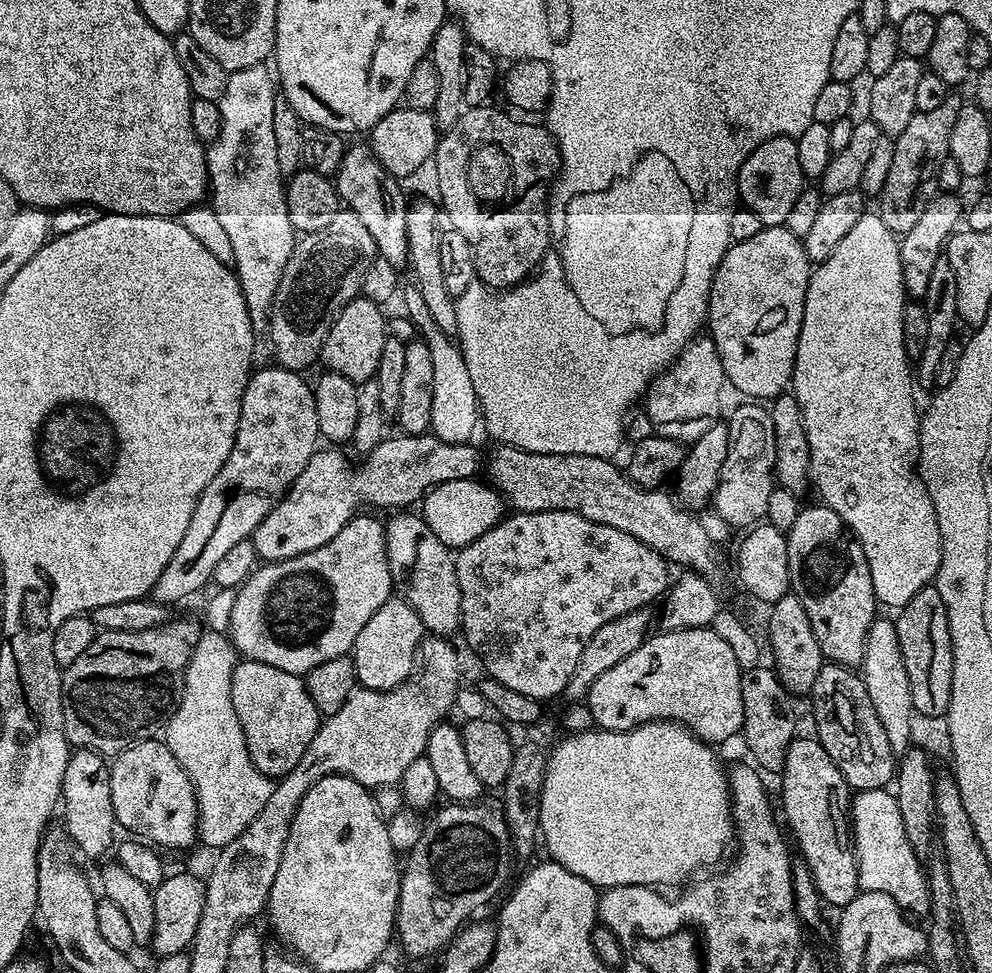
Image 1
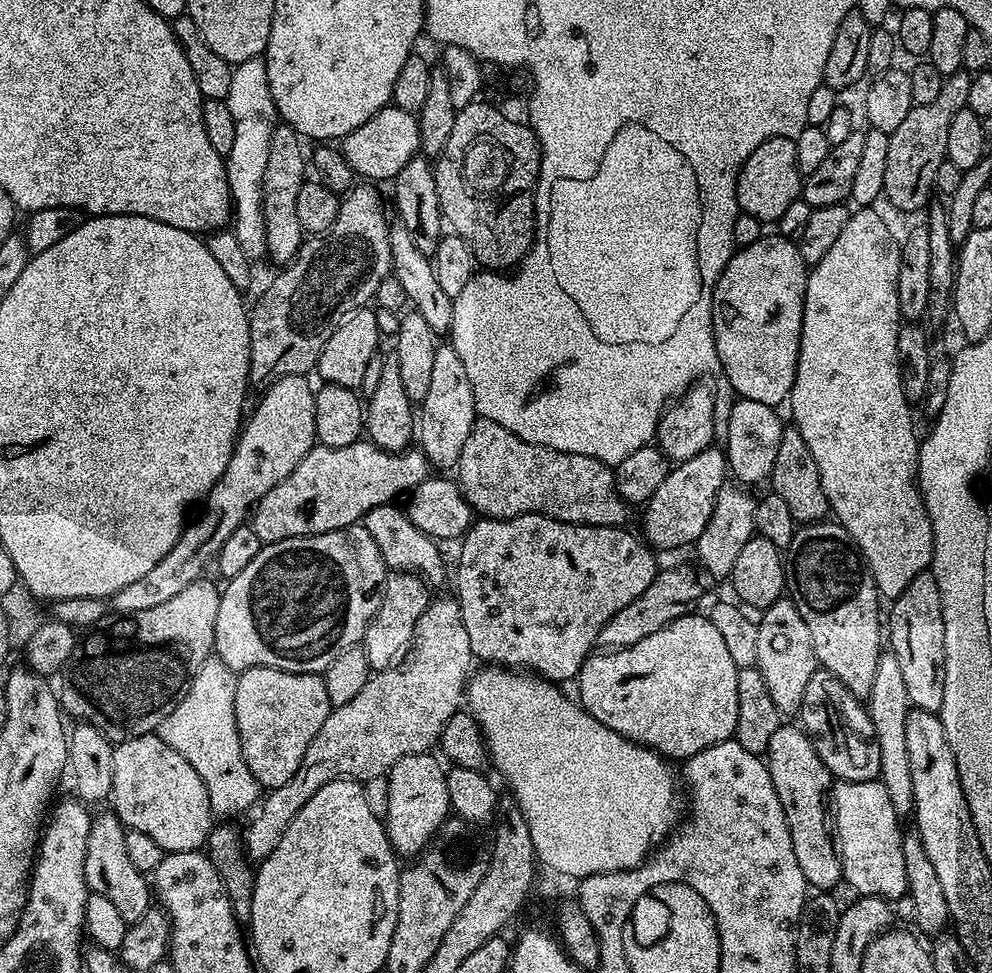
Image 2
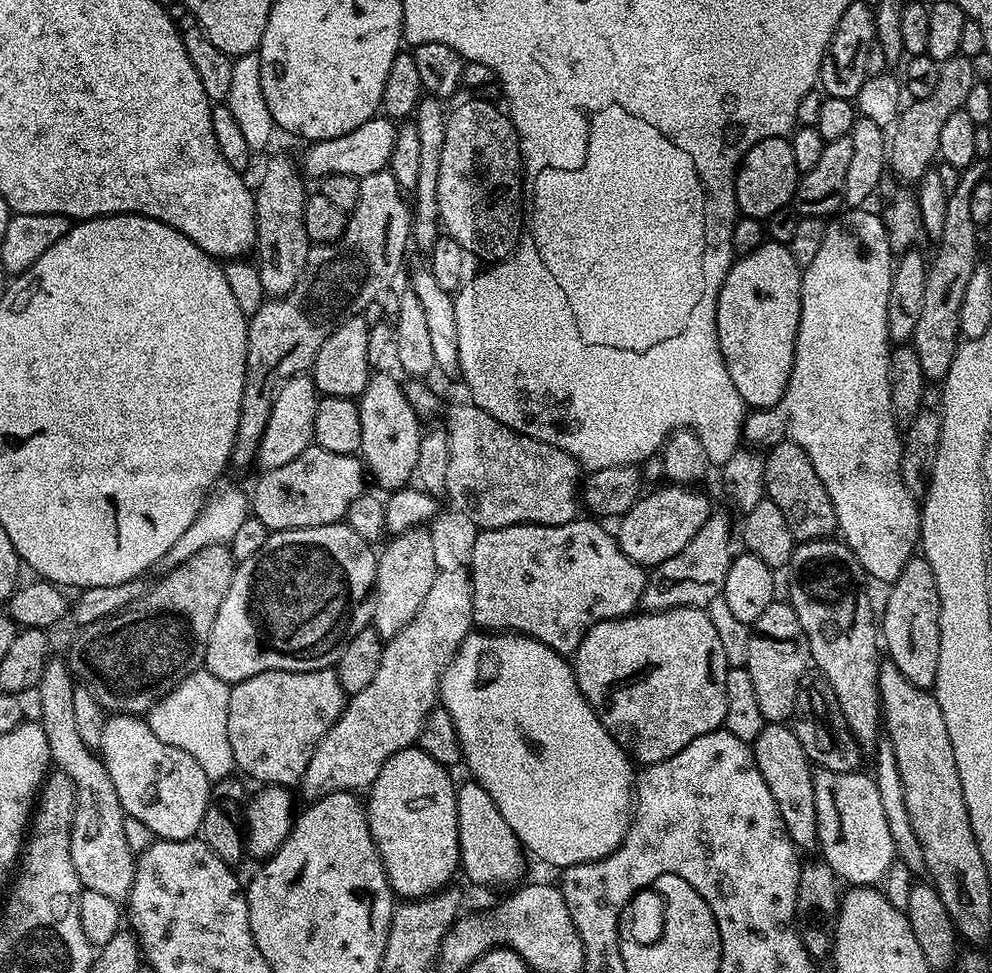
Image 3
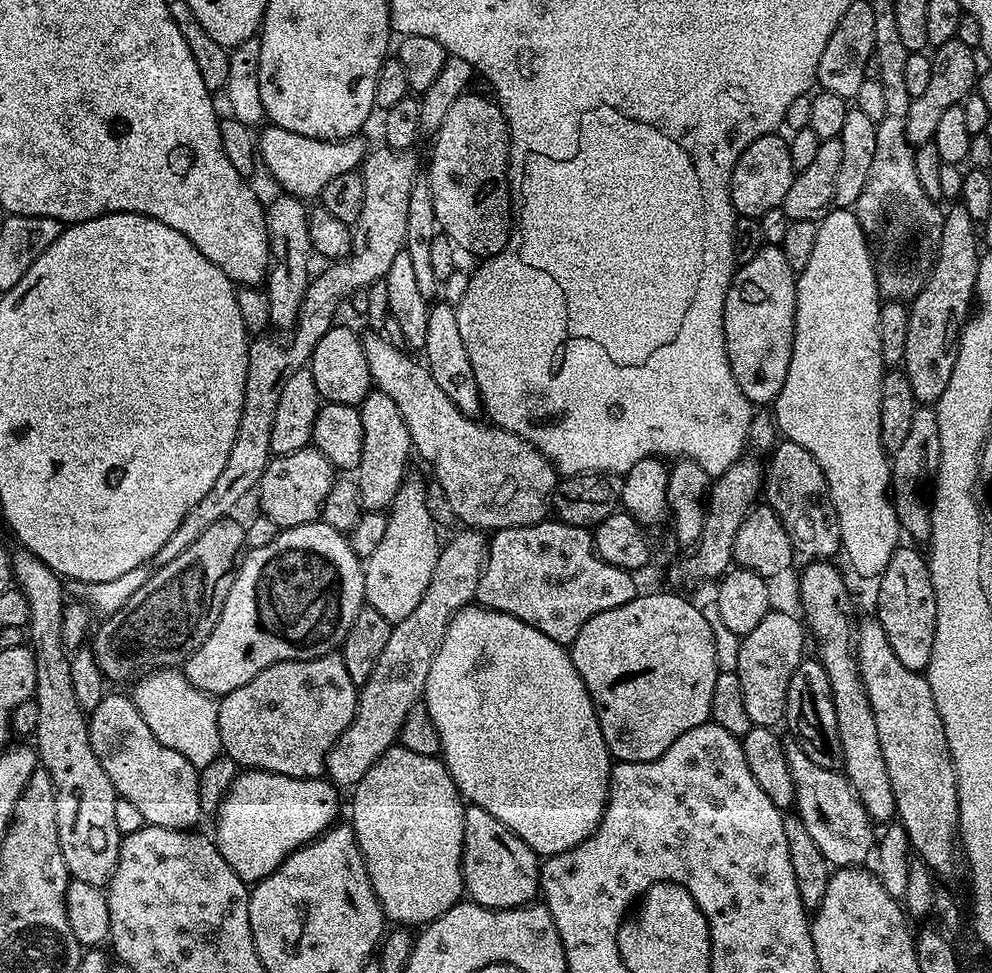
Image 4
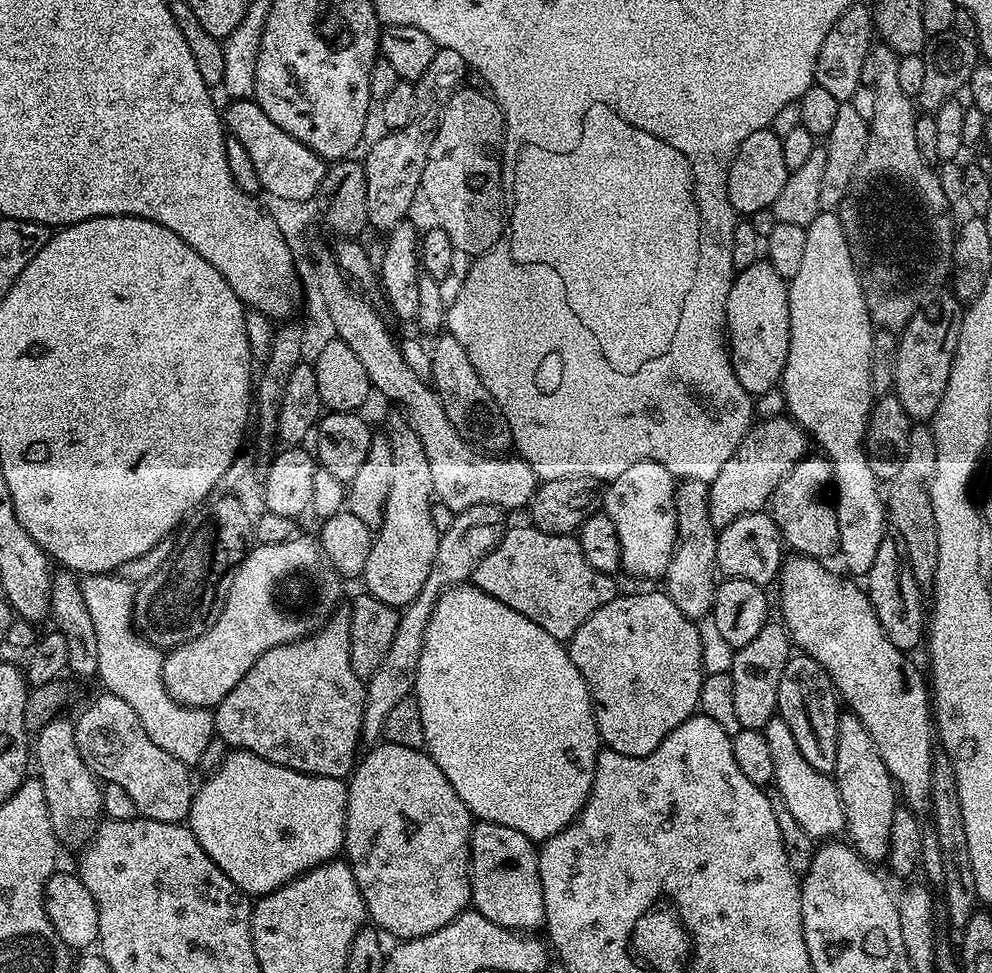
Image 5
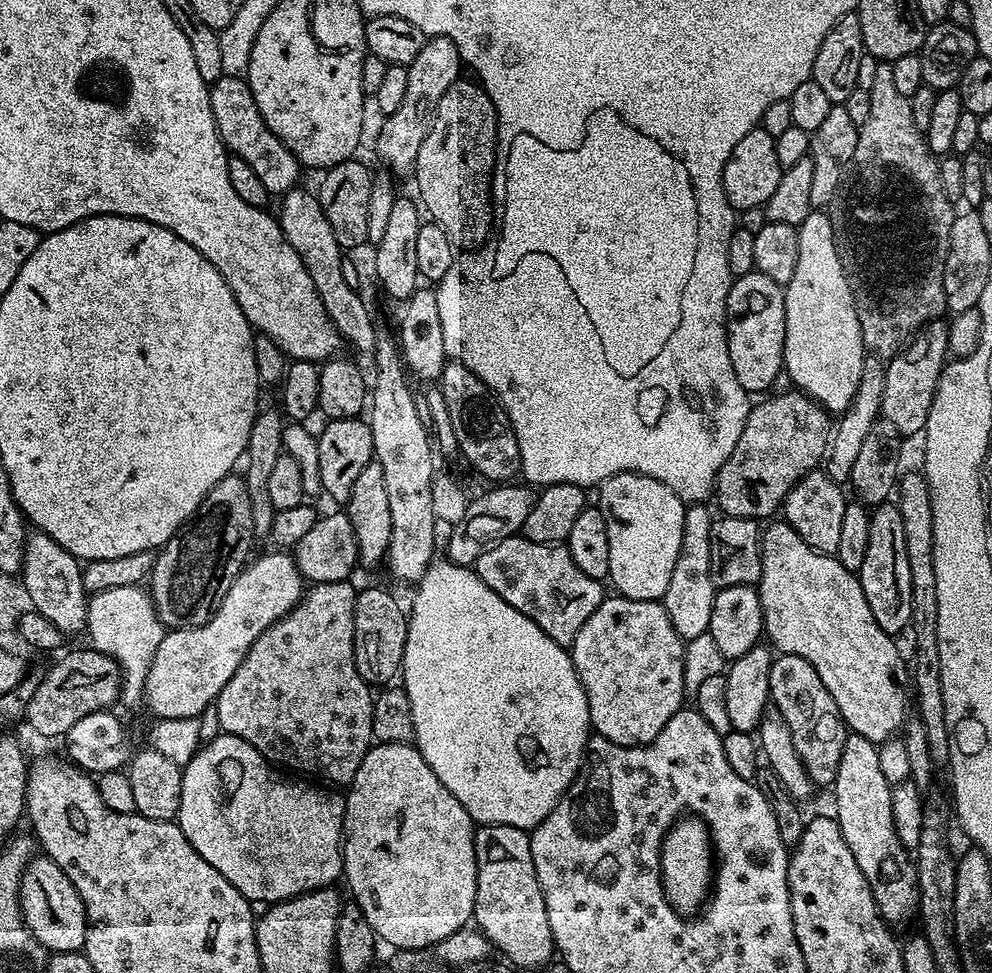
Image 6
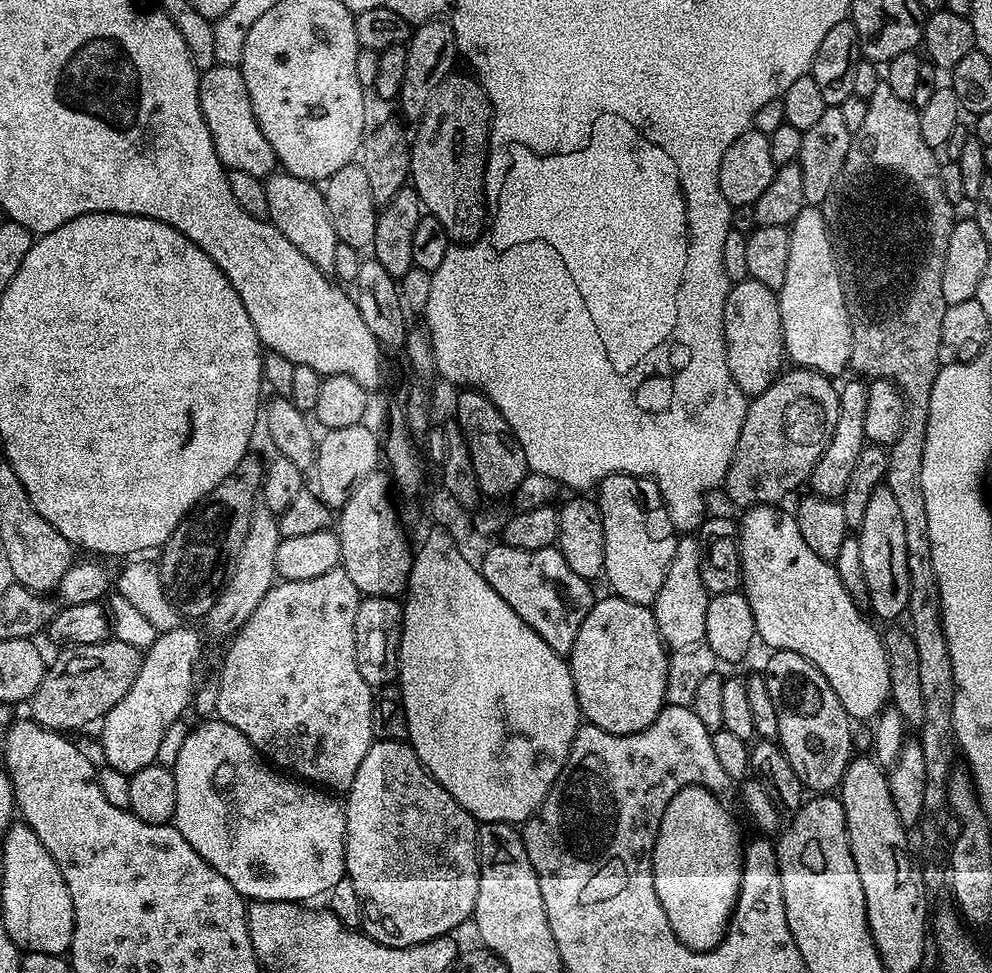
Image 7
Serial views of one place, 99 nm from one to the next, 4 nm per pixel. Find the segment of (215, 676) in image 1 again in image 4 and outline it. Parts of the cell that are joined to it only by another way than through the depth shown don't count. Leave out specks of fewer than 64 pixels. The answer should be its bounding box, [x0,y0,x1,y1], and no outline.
[130,668,222,770]

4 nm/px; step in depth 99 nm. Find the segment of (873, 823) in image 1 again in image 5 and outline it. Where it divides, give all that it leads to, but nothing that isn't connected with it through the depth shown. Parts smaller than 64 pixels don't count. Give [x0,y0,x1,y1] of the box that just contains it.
[763,714,845,842]

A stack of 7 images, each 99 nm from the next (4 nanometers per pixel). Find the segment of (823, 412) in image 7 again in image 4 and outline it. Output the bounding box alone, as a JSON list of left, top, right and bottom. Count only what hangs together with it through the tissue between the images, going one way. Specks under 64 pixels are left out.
[668,458,762,584]

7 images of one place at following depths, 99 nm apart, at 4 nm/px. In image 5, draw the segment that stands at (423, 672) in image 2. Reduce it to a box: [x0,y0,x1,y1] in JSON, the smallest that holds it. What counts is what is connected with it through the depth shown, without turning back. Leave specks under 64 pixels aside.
[362,504,506,741]

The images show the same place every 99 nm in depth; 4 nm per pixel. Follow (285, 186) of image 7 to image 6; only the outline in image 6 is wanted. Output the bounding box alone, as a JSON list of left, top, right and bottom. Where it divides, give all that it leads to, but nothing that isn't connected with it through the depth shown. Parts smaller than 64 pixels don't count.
[278,186,378,353]

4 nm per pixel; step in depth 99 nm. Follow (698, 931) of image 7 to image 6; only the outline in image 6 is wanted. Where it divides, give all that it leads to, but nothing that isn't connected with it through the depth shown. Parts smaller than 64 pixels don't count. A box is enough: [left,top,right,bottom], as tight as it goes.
[660,818,714,914]

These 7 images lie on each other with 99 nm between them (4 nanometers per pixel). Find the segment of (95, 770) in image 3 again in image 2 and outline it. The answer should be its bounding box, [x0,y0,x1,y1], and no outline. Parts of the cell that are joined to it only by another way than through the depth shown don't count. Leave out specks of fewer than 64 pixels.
[84,810,154,925]

